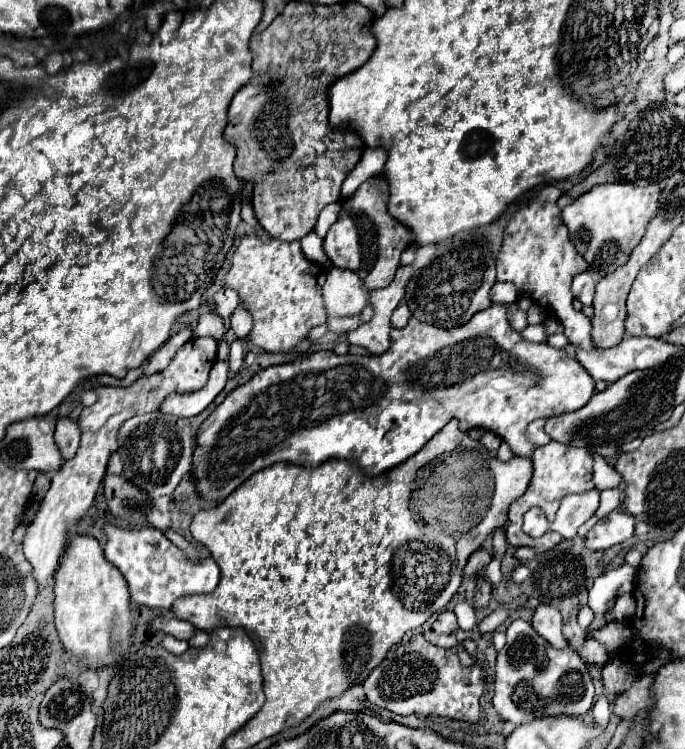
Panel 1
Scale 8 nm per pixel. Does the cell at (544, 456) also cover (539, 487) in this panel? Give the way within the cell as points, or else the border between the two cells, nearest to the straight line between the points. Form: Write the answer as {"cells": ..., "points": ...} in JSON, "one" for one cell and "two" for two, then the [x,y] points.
{"cells":"one","points":[[546,473]]}

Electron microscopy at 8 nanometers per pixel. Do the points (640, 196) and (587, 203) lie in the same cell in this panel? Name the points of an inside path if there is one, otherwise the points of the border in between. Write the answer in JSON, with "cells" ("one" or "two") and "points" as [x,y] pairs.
{"cells":"one","points":[[613,203]]}

